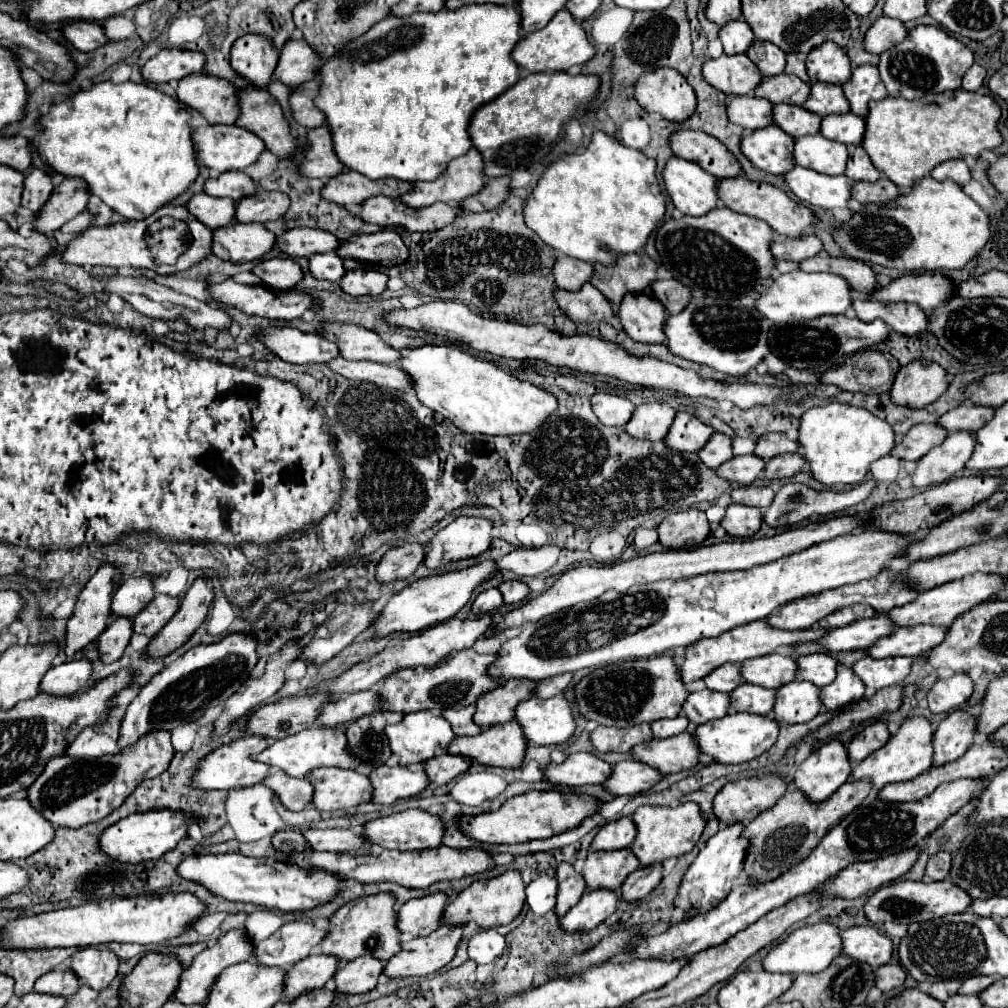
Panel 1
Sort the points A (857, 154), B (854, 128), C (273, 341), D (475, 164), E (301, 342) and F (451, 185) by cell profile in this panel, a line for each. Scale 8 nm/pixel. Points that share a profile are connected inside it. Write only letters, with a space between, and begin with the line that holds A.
A
B
C E
D F

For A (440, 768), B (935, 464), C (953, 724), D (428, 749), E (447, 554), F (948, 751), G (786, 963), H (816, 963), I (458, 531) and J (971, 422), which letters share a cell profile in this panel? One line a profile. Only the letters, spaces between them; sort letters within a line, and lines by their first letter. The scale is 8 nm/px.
A
B
C F
D
E I
G H
J

